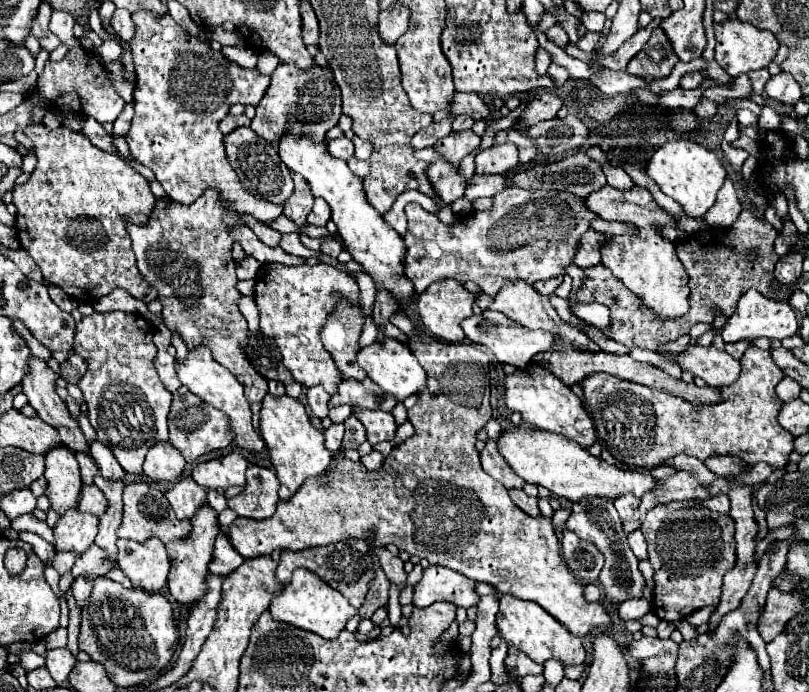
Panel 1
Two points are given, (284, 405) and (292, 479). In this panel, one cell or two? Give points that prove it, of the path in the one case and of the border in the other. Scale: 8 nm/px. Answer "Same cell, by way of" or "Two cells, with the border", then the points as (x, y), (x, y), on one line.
Same cell, by way of (291, 479)

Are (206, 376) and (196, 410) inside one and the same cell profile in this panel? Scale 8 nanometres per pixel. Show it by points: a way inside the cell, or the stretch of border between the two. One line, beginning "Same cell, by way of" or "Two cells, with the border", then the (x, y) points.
Two cells, with the border (182, 385), (185, 385), (204, 403), (218, 408), (227, 415), (229, 419), (229, 432), (233, 435), (232, 444)

